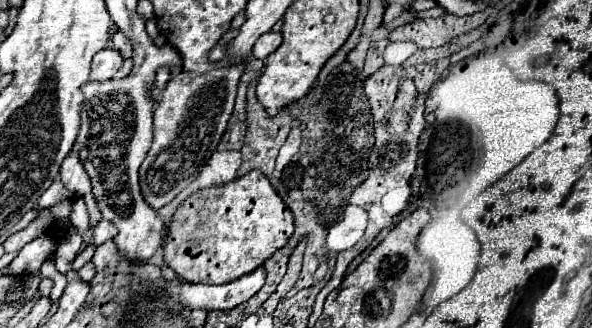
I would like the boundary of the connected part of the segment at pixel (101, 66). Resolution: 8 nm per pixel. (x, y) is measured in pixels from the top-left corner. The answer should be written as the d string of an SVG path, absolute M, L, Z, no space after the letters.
M102 49L94 55L90 81L108 81L122 65L122 55L116 49Z

